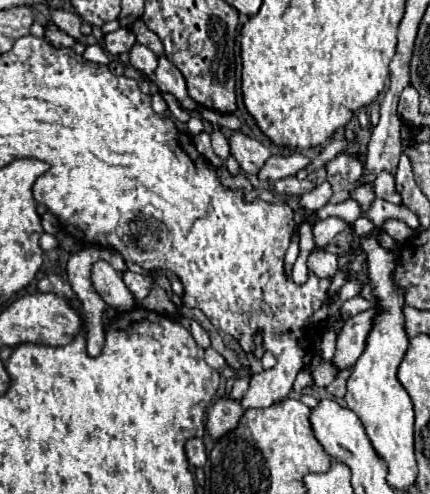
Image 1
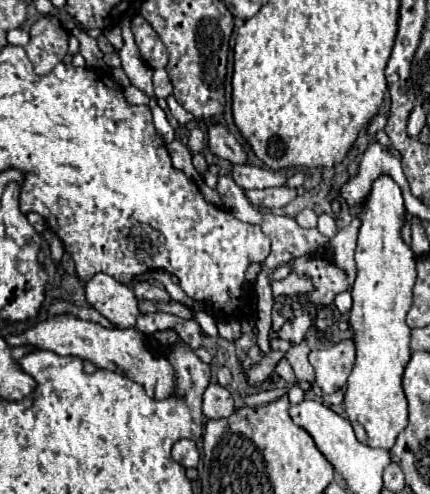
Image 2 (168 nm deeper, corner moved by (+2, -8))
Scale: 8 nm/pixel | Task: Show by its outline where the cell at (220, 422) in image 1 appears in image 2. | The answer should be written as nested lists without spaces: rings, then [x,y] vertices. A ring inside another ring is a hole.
[[[212,382],[204,390],[202,412],[206,418],[228,418],[234,412],[232,394],[224,386],[220,386],[218,382]]]

